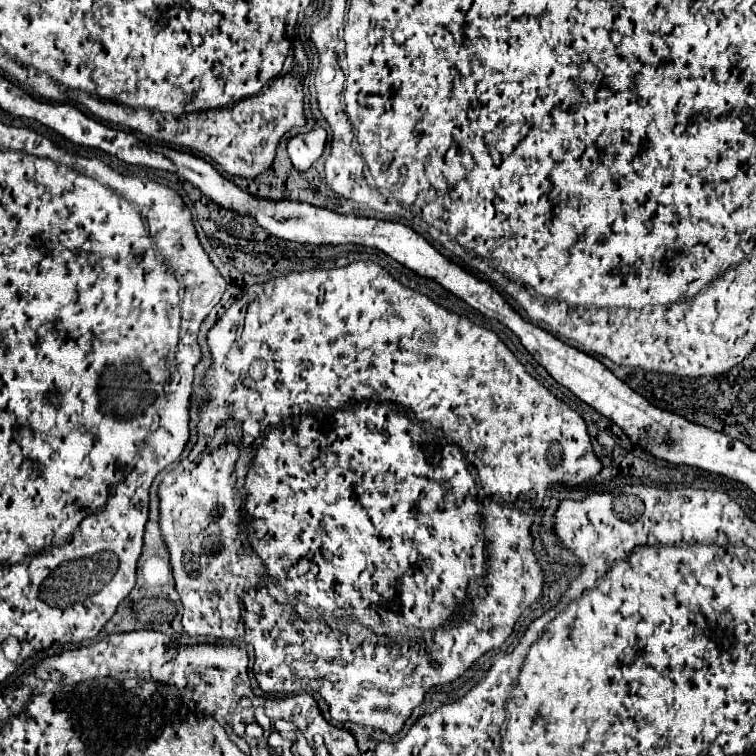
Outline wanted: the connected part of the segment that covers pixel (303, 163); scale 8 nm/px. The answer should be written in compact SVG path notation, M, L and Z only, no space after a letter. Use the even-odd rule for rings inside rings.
M316 127L310 133L292 137L288 141L288 155L298 171L308 171L312 163L324 153L324 147L326 147L326 131L322 127Z

